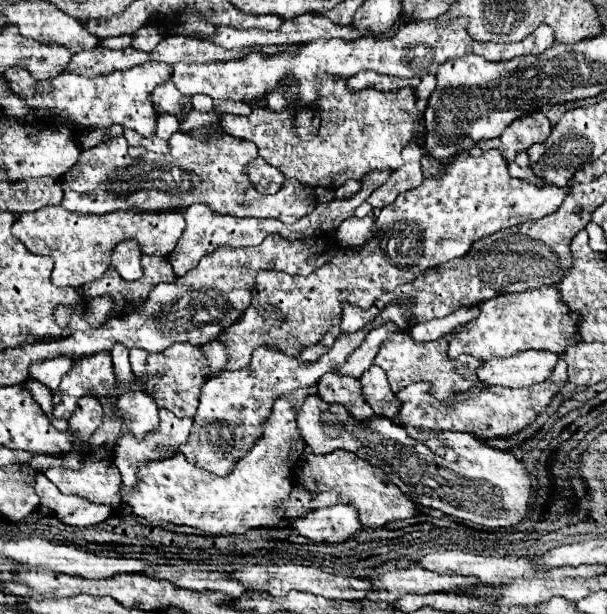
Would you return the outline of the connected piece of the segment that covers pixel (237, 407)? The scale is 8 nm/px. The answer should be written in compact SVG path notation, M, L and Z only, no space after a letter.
M369 324L369 328L365 328L365 332L355 332L355 336L339 336L333 344L331 350L327 350L317 362L301 362L297 356L287 356L281 350L275 350L271 346L261 346L253 352L251 362L245 368L239 370L225 370L219 376L211 376L203 388L201 388L201 398L199 398L199 408L197 414L193 416L193 428L191 428L191 436L185 444L181 444L177 448L177 452L185 454L185 458L201 468L207 468L209 472L217 474L217 476L225 476L225 472L229 472L229 468L233 468L233 464L245 456L245 452L251 448L253 440L257 440L257 436L261 434L261 424L265 422L265 416L269 416L269 408L273 406L273 402L283 396L289 394L297 388L311 388L315 386L315 382L327 374L333 372L337 368L341 368L345 364L345 360L351 356L351 352L361 346L361 340L365 340L367 330L375 328L377 324Z

